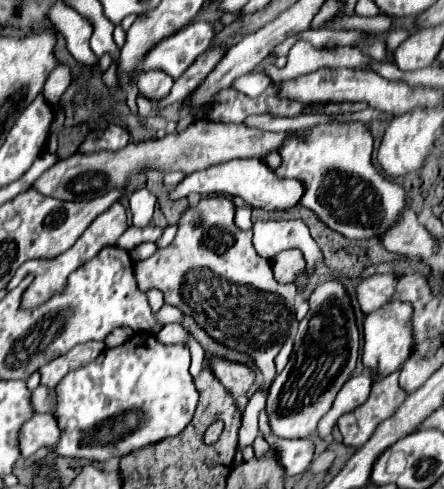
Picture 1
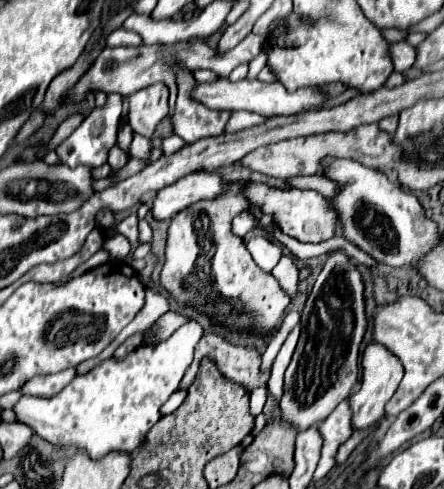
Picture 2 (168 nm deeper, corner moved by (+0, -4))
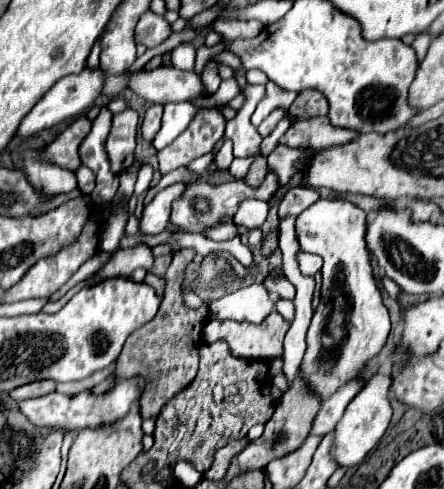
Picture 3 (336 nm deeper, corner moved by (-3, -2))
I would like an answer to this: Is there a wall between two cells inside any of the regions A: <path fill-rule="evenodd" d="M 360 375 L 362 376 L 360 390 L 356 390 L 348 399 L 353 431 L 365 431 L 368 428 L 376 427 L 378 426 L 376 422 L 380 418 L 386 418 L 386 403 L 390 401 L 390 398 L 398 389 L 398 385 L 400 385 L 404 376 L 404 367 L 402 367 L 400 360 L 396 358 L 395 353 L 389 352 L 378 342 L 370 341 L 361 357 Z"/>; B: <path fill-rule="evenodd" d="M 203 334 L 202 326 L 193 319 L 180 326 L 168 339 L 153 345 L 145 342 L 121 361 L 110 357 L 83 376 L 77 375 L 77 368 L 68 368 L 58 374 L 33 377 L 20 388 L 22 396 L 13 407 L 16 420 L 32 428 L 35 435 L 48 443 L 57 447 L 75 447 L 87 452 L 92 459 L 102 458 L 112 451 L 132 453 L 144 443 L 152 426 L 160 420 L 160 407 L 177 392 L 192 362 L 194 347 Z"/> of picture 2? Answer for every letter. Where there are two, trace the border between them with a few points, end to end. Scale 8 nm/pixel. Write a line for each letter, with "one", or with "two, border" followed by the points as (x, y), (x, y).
A: one
B: two, border (77, 375), (58, 393), (50, 397), (22, 395)

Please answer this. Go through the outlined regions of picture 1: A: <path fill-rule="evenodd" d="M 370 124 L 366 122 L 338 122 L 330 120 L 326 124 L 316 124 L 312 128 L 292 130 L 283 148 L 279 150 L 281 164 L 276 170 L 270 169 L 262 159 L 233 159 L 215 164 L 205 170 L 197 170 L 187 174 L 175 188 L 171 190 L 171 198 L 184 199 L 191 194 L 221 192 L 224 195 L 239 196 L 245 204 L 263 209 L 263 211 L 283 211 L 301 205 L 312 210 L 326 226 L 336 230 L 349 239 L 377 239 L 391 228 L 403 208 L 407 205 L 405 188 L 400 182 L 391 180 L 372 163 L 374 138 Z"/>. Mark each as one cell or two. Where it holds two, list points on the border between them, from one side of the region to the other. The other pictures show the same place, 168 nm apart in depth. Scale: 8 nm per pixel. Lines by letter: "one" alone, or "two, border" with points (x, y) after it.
A: two, border (272, 171), (280, 177), (294, 178), (299, 181), (303, 188), (299, 204)

